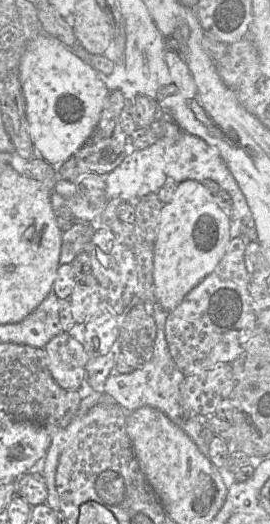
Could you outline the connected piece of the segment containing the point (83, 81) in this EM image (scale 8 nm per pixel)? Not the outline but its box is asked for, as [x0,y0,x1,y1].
[20,33,109,167]

